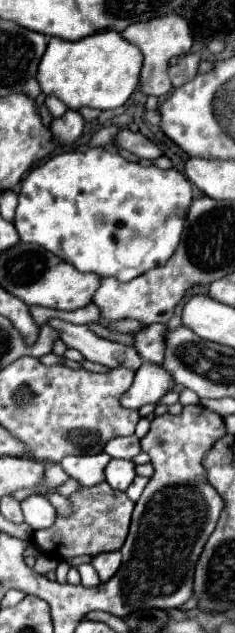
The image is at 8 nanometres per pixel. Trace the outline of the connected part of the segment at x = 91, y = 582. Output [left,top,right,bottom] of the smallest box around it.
[79,565,101,587]

